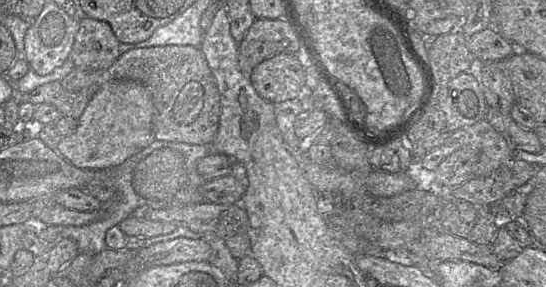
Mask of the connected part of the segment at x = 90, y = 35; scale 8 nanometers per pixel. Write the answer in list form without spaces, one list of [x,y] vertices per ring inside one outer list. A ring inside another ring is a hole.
[[[86,17],[79,21],[69,58],[75,68],[107,69],[121,55],[119,44],[108,23]]]

